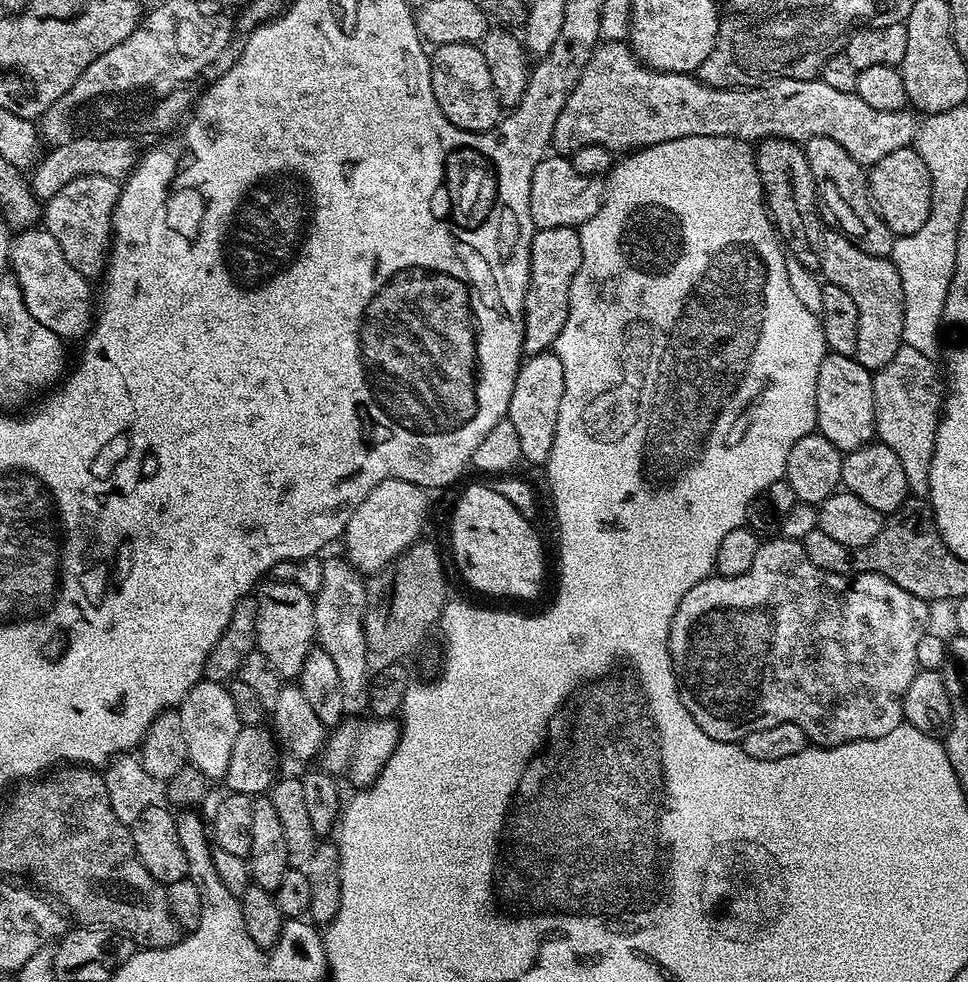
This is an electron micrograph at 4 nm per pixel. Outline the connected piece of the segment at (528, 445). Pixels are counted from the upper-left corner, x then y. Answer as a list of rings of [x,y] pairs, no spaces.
[[[555,351],[539,352],[527,357],[521,363],[514,392],[510,394],[507,420],[518,433],[518,443],[522,446],[522,457],[532,464],[547,465],[550,458],[550,446],[554,446],[554,434],[558,426],[558,406],[564,393],[564,375],[562,362]]]

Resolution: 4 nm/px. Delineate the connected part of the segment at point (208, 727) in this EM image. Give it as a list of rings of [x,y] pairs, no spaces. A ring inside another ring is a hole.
[[[202,678],[186,694],[186,698],[178,706],[178,711],[182,718],[182,730],[186,730],[190,763],[202,770],[208,781],[223,781],[230,763],[231,750],[241,728],[238,710],[234,710],[231,687],[227,683],[219,684]]]

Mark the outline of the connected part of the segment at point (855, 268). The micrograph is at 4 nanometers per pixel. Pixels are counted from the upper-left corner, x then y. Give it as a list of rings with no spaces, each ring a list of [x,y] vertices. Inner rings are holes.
[[[835,230],[825,231],[822,238],[822,262],[819,275],[834,286],[842,286],[846,294],[854,302],[858,310],[858,346],[856,361],[867,372],[873,374],[894,354],[898,354],[900,345],[904,343],[902,334],[902,318],[904,317],[904,295],[902,294],[902,278],[895,264],[886,256],[866,254],[866,250],[858,250],[850,238],[846,238]]]

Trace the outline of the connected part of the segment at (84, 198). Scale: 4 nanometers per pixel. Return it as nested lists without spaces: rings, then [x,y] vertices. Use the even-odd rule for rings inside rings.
[[[78,176],[72,182],[66,182],[58,194],[46,201],[42,208],[42,227],[44,231],[54,234],[54,242],[66,254],[66,262],[74,266],[85,278],[99,277],[103,273],[106,257],[112,243],[112,215],[120,197],[121,185],[110,178],[101,176]]]

